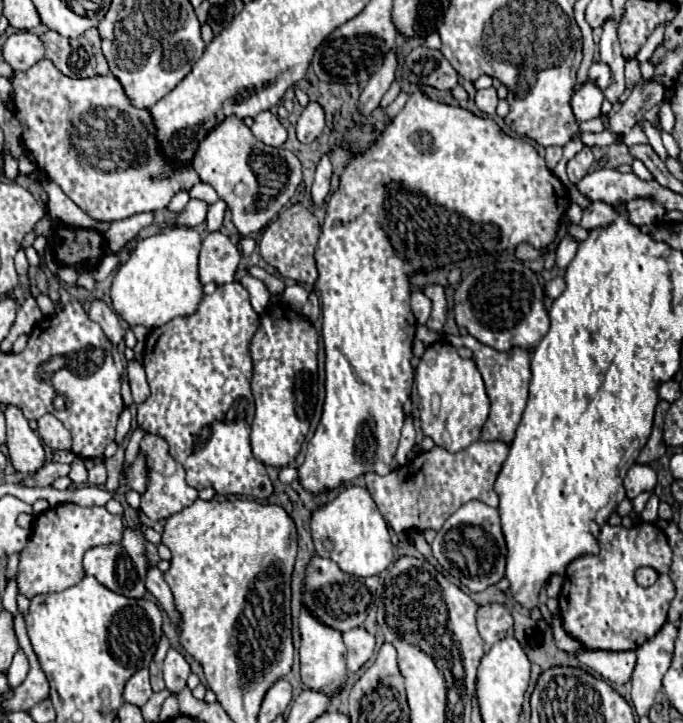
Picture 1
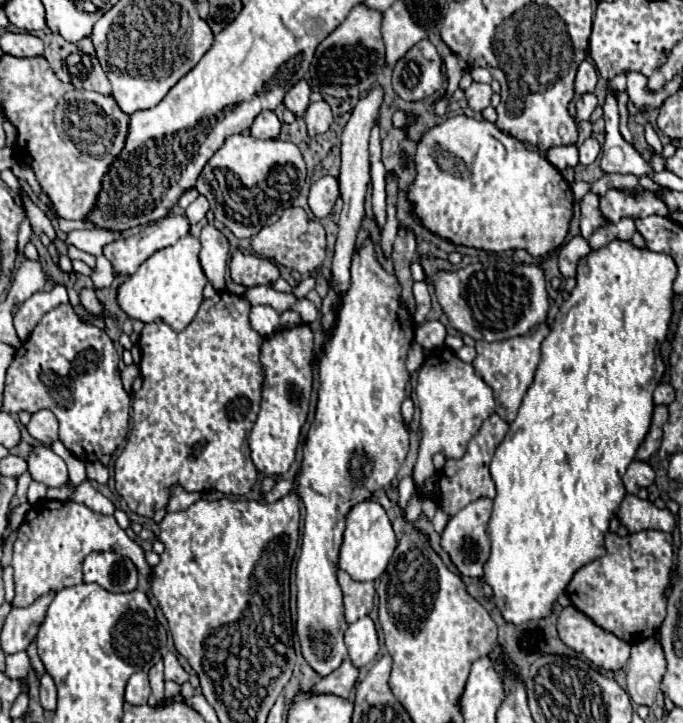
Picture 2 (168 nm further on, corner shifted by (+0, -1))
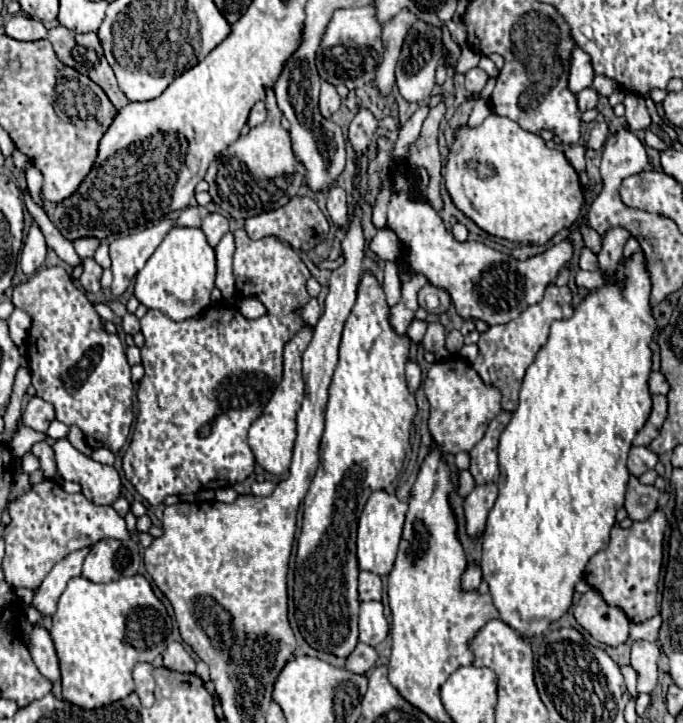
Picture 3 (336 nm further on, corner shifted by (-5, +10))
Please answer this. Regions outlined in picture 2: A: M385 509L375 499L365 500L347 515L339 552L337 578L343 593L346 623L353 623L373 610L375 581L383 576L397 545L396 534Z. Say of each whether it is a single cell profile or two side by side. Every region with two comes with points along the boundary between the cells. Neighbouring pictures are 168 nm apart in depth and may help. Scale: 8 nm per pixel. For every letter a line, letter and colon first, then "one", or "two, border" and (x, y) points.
A: two, border (339, 569), (346, 571), (354, 579), (371, 580), (373, 582)

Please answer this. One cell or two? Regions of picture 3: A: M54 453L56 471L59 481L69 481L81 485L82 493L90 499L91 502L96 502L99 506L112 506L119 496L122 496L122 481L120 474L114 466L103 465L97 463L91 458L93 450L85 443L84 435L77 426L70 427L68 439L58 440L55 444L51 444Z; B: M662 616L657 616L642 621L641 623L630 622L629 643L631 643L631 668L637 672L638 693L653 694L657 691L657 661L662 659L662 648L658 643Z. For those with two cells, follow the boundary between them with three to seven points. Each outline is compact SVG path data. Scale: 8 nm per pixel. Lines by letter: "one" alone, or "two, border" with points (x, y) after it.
A: two, border (67, 440), (79, 450), (90, 458)
B: two, border (630, 642), (635, 639), (644, 639), (657, 643)

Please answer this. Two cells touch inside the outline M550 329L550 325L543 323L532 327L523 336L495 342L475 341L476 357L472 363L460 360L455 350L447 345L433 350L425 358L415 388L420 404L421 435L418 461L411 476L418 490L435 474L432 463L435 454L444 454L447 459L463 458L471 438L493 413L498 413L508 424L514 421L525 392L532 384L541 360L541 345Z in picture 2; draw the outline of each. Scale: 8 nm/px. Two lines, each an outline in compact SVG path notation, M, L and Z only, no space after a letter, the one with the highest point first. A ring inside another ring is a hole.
M543 323L532 327L523 336L513 336L495 342L486 342L482 339L475 341L476 357L471 365L476 375L492 388L496 402L495 413L508 424L516 418L525 392L532 384L537 365L541 360L541 345L546 335L550 333L550 329L550 325Z
M447 345L431 353L419 368L415 388L420 404L421 435L418 461L411 476L418 490L426 479L435 474L435 466L432 463L434 455L444 454L447 459L463 458L471 438L480 431L485 420L496 410L492 388L476 375L471 363L460 360L455 350Z

